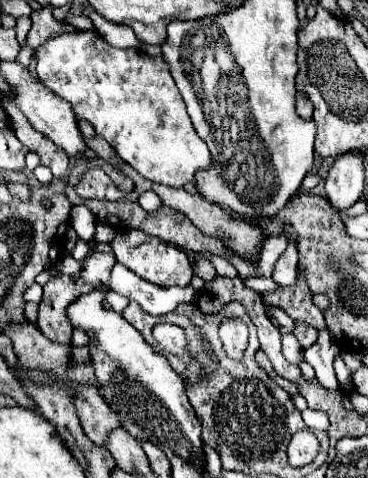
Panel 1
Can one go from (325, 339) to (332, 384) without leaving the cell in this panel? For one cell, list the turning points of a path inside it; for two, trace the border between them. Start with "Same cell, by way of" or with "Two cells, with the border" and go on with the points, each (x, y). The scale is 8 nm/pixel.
Same cell, by way of (330, 382)

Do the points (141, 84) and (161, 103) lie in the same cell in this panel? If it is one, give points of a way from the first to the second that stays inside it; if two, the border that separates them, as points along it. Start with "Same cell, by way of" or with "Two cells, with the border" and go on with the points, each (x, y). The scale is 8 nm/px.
Same cell, by way of (151, 94)

